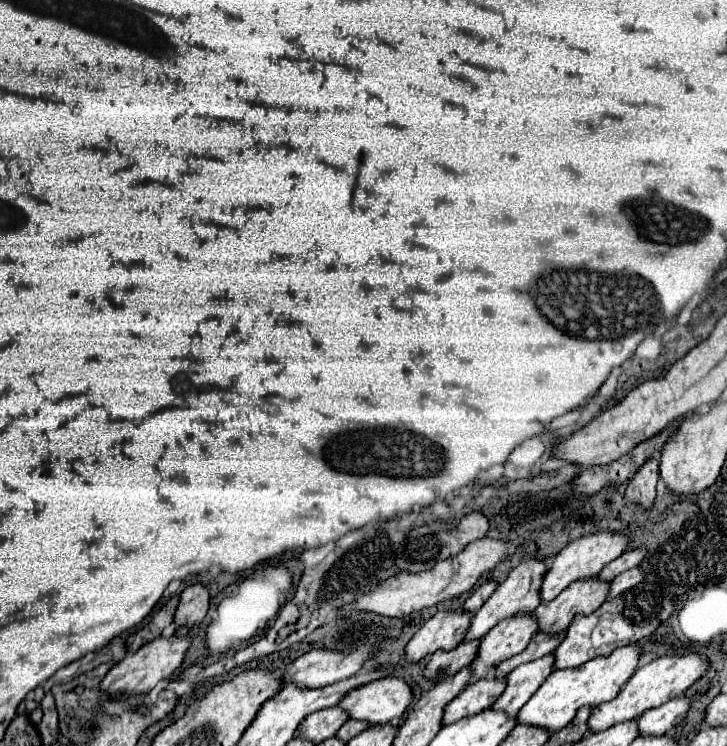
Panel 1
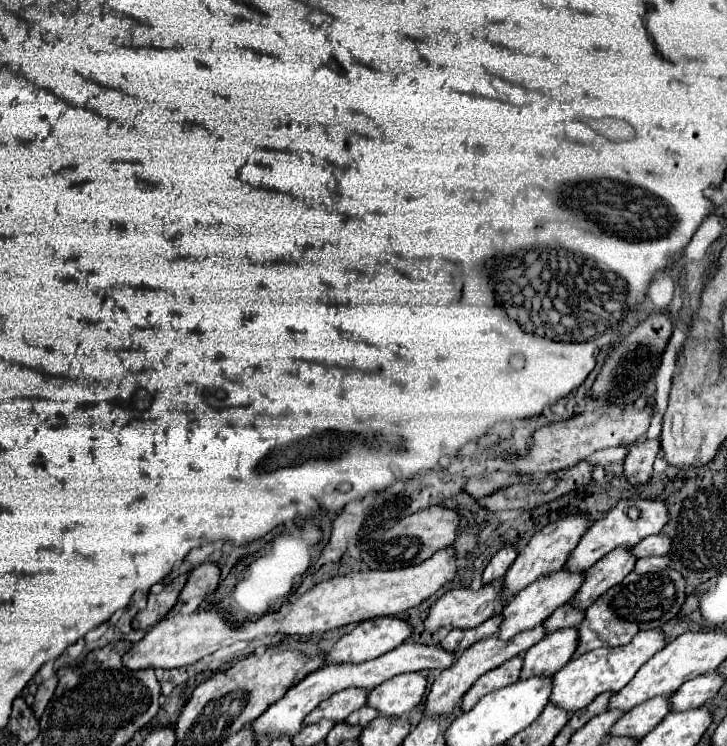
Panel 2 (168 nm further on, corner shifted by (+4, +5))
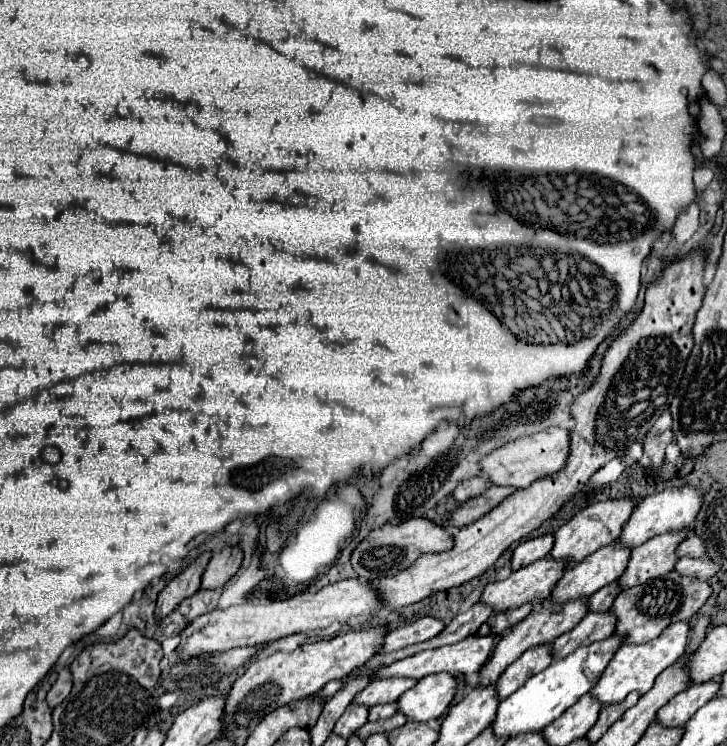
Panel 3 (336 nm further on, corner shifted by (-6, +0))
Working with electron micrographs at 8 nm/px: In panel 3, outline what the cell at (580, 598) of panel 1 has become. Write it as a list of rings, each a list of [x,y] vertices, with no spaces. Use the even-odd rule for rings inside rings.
[[[692,528],[670,530],[666,534],[650,538],[642,546],[636,546],[632,550],[630,564],[620,578],[622,588],[638,586],[638,584],[642,584],[650,578],[658,578],[658,576],[664,576],[664,574],[672,572],[676,562],[678,562],[676,548],[680,546],[682,540],[686,540],[690,530]]]

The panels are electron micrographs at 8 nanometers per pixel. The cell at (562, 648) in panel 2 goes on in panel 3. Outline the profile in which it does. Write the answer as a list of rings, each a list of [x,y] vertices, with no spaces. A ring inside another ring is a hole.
[[[588,612],[570,632],[562,634],[554,644],[554,656],[564,658],[570,650],[578,646],[586,646],[586,642],[594,642],[594,638],[608,638],[616,630],[616,616],[608,612]]]

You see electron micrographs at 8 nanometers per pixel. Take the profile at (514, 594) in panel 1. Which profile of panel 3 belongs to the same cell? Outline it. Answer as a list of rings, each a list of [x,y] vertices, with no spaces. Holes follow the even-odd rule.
[[[620,496],[620,498],[614,498],[614,500],[592,502],[590,506],[582,508],[570,522],[566,522],[562,528],[558,528],[558,532],[554,534],[556,542],[554,542],[554,548],[552,548],[550,556],[554,556],[554,558],[570,556],[572,564],[578,564],[586,556],[590,556],[594,550],[598,550],[600,546],[612,544],[622,534],[622,528],[630,520],[636,504],[638,504],[638,498],[634,498],[634,496]]]

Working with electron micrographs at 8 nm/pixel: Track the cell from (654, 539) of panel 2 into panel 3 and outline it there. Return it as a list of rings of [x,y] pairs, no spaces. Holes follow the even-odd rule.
[[[688,536],[686,542],[678,548],[678,556],[690,556],[690,558],[700,558],[706,552],[706,542],[698,536]]]

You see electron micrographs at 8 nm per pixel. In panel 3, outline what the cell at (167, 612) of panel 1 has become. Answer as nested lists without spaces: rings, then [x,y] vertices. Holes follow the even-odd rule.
[[[202,552],[186,570],[182,570],[176,578],[172,578],[164,586],[164,590],[158,594],[158,602],[156,602],[156,614],[160,618],[168,616],[184,598],[192,596],[200,588],[200,580],[202,580],[202,574],[206,570],[210,556],[212,556],[212,552]]]

